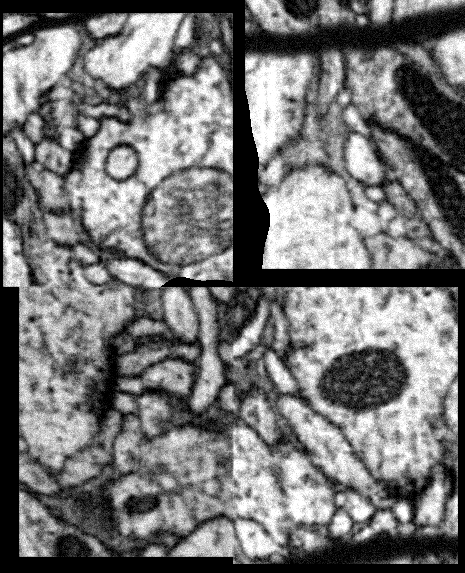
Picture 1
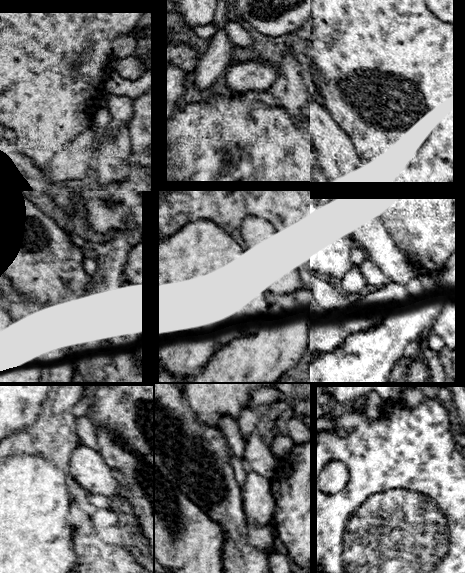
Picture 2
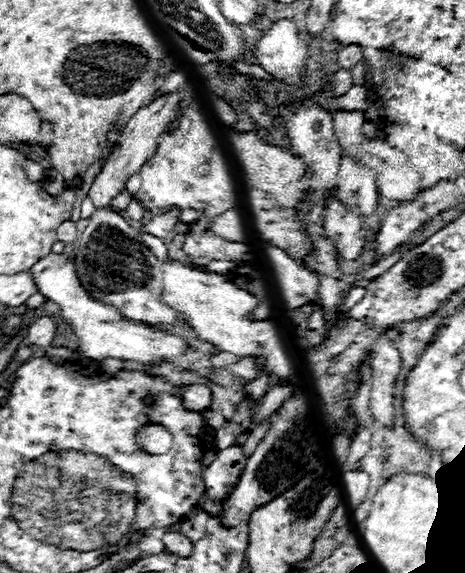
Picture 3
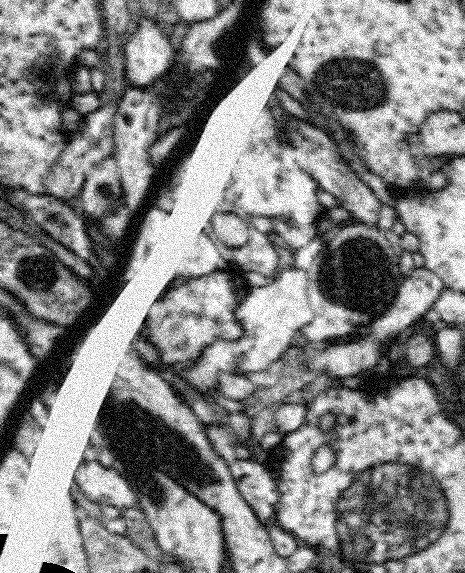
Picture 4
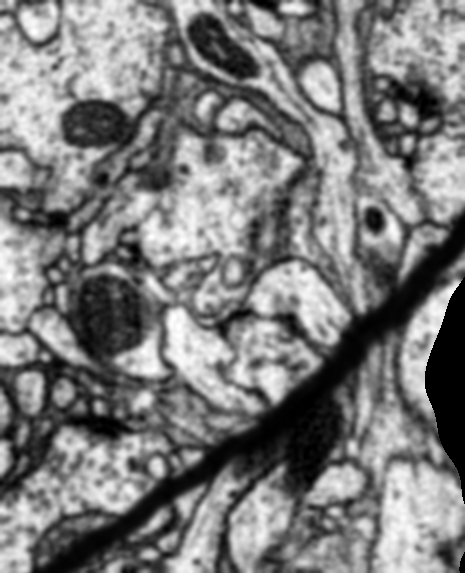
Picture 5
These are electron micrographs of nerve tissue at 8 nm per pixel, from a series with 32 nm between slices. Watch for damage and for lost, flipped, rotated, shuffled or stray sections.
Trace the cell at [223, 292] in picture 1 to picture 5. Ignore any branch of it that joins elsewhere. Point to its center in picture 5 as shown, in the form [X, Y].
[264, 23]

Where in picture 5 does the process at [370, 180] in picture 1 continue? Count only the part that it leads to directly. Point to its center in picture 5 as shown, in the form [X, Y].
[338, 485]

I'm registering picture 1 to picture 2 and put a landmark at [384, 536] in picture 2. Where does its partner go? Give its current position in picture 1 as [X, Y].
[185, 216]

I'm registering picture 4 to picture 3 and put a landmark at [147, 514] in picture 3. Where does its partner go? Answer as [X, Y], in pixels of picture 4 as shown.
[326, 534]

